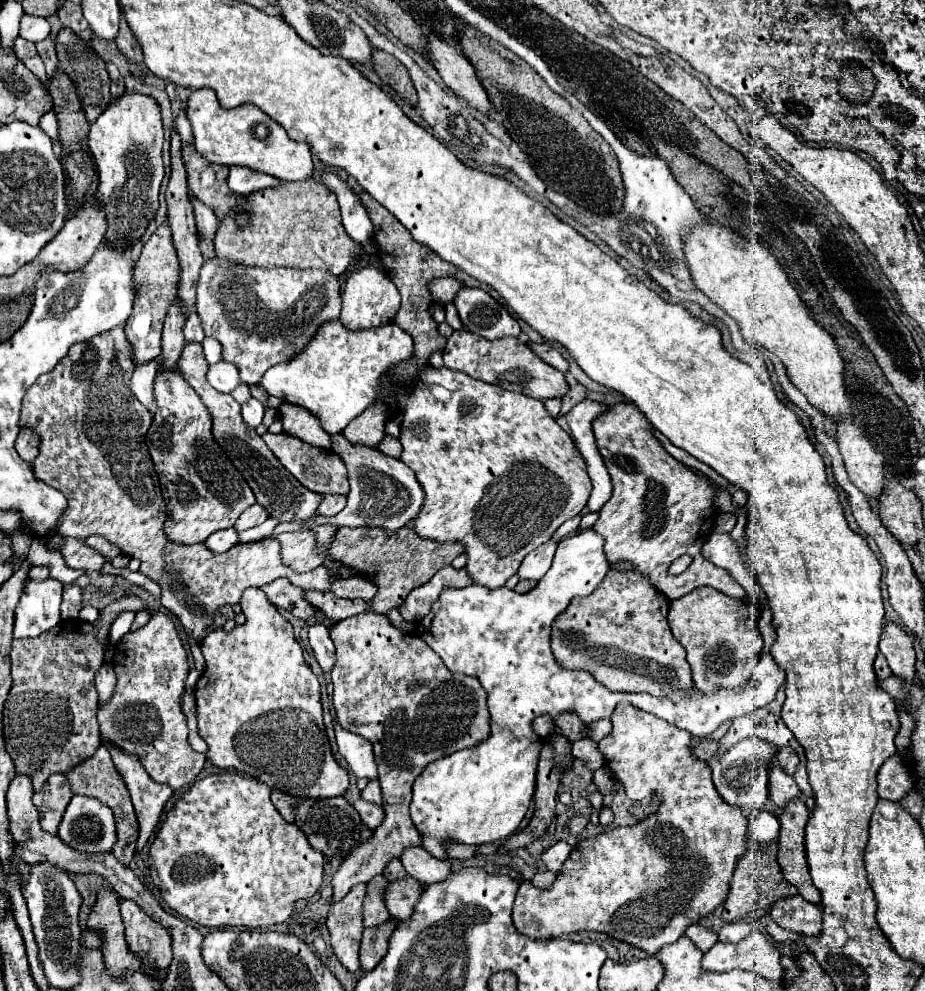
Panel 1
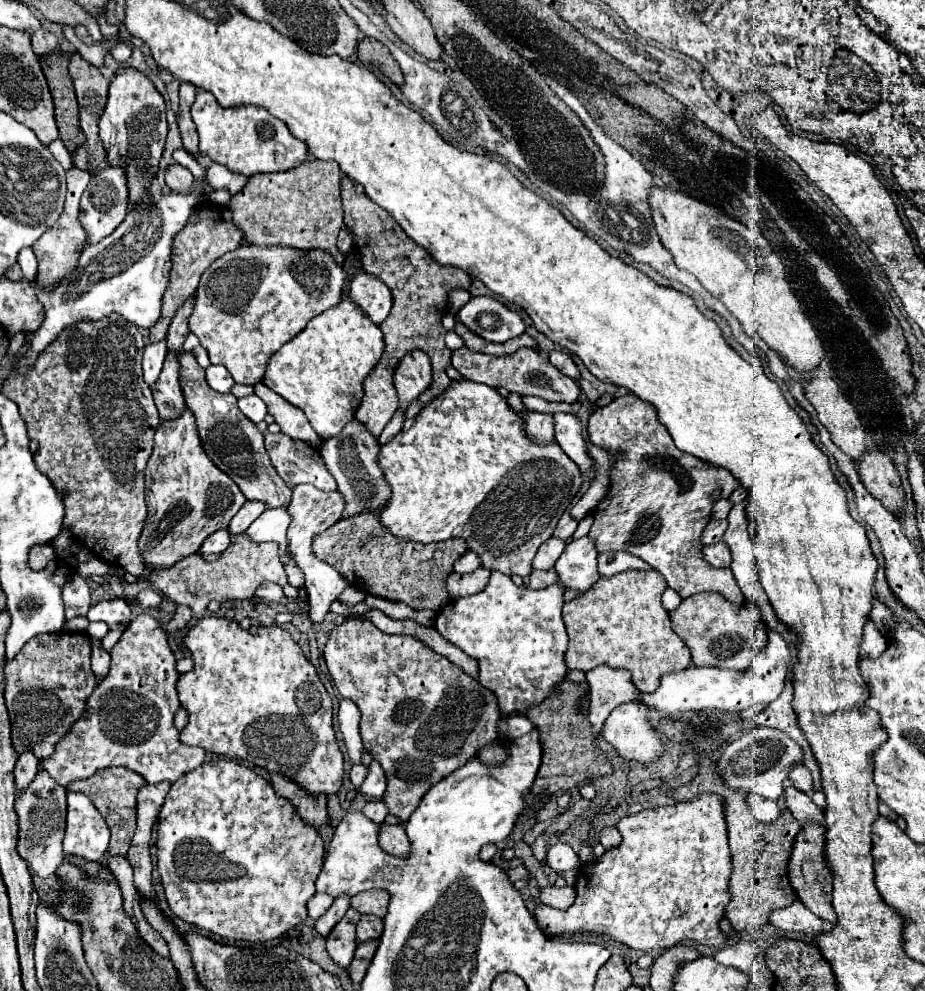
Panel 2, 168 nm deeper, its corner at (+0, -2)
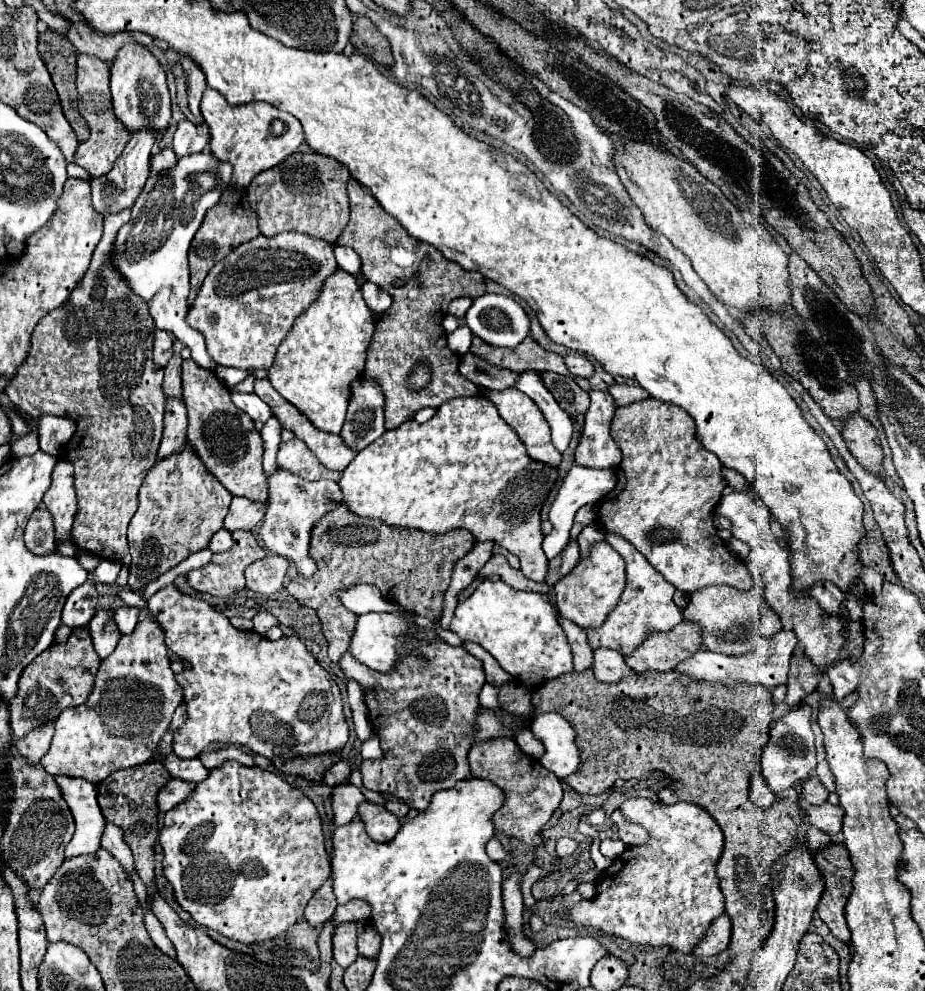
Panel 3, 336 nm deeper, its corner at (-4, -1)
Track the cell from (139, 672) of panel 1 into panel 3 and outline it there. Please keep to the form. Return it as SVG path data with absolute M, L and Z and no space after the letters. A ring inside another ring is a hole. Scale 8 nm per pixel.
M144 618L138 622L138 626L134 628L132 634L124 634L120 638L112 656L108 656L100 664L98 674L96 674L96 684L94 684L94 690L88 696L88 700L82 706L64 710L60 714L60 718L56 720L56 730L54 730L50 750L40 760L40 764L52 776L84 778L92 784L98 784L112 770L132 768L132 766L140 766L144 762L162 758L164 766L168 768L168 774L172 778L180 778L186 782L200 782L208 776L208 770L202 766L202 762L198 758L184 760L184 758L178 758L176 754L168 754L164 758L158 748L164 732L168 730L168 726L172 722L172 714L180 706L180 702L182 702L182 688L176 682L174 672L170 670L170 654L164 644L164 630L160 628L160 624L154 618Z

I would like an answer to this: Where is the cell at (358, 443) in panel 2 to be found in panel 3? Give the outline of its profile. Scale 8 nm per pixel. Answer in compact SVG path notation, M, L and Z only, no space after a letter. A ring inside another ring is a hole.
M362 378L350 386L350 406L340 438L354 452L362 452L362 448L370 446L376 438L380 438L384 428L384 396L376 382Z

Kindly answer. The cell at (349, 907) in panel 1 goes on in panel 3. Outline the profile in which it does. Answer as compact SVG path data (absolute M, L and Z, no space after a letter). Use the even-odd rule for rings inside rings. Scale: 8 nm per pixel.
M356 922L338 924L336 930L334 930L332 944L334 944L334 960L342 968L348 968L358 958L358 948L356 948Z

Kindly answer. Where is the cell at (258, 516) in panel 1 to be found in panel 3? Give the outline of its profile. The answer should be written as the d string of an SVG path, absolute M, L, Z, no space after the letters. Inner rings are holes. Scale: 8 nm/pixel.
M234 498L230 504L230 512L224 518L224 528L234 530L254 530L266 514L266 504L254 502L248 498Z

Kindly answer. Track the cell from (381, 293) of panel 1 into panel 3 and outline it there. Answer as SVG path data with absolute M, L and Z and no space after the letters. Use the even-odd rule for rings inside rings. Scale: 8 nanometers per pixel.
M364 282L362 284L362 294L364 294L364 300L368 304L368 308L376 314L384 314L390 306L392 306L392 298L388 292L384 292L380 286L372 284L372 282Z

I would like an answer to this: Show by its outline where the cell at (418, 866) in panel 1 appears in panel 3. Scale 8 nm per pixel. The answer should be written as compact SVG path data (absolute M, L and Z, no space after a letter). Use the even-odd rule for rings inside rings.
M362 802L358 808L358 814L366 824L368 836L376 842L390 842L400 830L400 820L378 804Z

